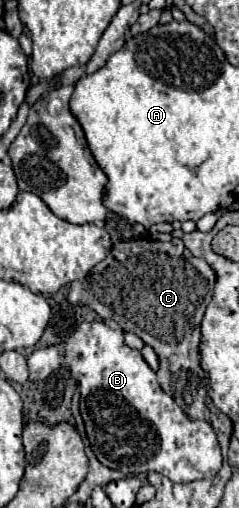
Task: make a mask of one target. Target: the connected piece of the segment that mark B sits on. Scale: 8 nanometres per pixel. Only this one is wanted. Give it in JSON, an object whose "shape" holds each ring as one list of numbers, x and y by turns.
{"shape":[[83,321,77,325,77,329,71,333,71,337,59,345,51,345,45,349,35,349,27,357,29,365,29,379,39,381,47,379,53,371,67,367,71,371,71,377,81,387,81,401,79,411,85,423,87,439,91,443,91,449,101,465,109,469,123,469,127,473,147,473,157,471,165,477,169,477,175,483,189,483,197,479,211,479,221,469,221,447,217,443,215,429,207,421,195,421,179,409,179,405,173,401,171,395,167,395,157,381,155,371,143,361,143,355,123,341,121,329,111,329,103,321]]}

